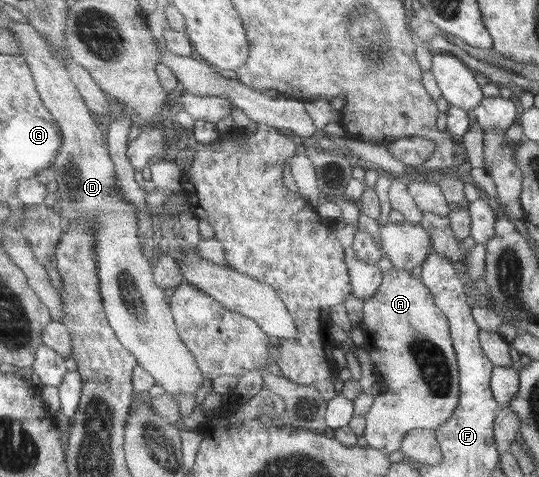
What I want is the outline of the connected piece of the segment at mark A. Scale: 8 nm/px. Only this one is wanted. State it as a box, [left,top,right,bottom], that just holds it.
[360,267,458,456]

